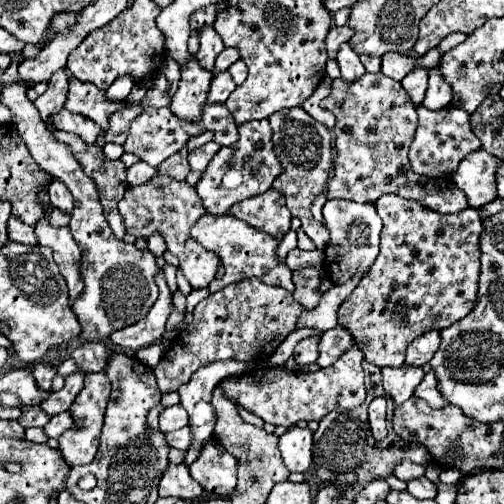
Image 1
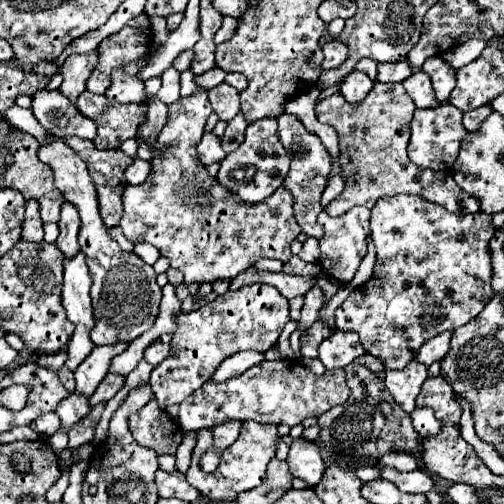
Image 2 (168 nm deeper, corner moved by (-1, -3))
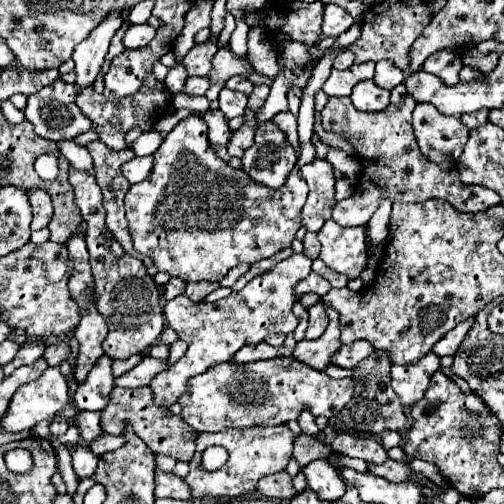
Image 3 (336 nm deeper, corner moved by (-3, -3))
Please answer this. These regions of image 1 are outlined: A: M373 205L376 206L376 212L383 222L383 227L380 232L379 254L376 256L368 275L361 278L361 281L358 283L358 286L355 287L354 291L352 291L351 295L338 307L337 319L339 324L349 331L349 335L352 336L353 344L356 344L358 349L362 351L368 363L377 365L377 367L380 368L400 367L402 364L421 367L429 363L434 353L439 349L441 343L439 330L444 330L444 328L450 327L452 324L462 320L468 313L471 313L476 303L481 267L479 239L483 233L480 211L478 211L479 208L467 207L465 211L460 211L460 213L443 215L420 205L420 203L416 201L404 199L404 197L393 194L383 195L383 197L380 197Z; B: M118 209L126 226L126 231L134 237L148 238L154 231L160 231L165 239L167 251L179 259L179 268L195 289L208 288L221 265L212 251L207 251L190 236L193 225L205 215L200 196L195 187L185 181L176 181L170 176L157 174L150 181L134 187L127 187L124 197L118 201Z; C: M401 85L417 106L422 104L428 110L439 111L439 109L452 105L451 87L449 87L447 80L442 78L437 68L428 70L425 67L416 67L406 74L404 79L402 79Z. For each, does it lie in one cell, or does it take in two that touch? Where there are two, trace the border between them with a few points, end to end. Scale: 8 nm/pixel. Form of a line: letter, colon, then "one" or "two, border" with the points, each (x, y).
A: two, border (438, 330), (428, 330), (420, 334), (406, 348), (404, 354), (405, 363)
B: one
C: two, border (428, 70), (426, 89), (421, 103)

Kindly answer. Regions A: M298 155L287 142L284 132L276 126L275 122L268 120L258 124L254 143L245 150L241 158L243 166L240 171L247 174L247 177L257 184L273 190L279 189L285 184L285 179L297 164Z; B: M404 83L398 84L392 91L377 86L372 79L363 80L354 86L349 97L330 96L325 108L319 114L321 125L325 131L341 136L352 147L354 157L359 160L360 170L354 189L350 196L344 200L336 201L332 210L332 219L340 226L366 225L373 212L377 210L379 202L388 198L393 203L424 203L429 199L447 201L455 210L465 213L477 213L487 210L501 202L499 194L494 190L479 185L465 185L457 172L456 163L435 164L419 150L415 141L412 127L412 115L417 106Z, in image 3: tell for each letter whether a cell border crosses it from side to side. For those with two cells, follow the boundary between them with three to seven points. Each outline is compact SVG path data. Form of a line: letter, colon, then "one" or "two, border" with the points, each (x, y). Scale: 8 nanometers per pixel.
A: one
B: two, border (390, 91), (388, 104), (378, 111), (368, 112), (359, 110), (347, 97)

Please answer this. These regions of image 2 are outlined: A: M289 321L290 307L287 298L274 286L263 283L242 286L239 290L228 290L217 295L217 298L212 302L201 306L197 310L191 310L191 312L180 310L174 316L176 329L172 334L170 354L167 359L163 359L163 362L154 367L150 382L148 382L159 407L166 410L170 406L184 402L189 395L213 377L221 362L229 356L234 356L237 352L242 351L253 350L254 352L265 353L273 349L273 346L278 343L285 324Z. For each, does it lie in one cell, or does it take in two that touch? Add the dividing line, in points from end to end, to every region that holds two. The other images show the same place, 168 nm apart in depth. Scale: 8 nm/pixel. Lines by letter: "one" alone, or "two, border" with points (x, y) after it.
A: one

